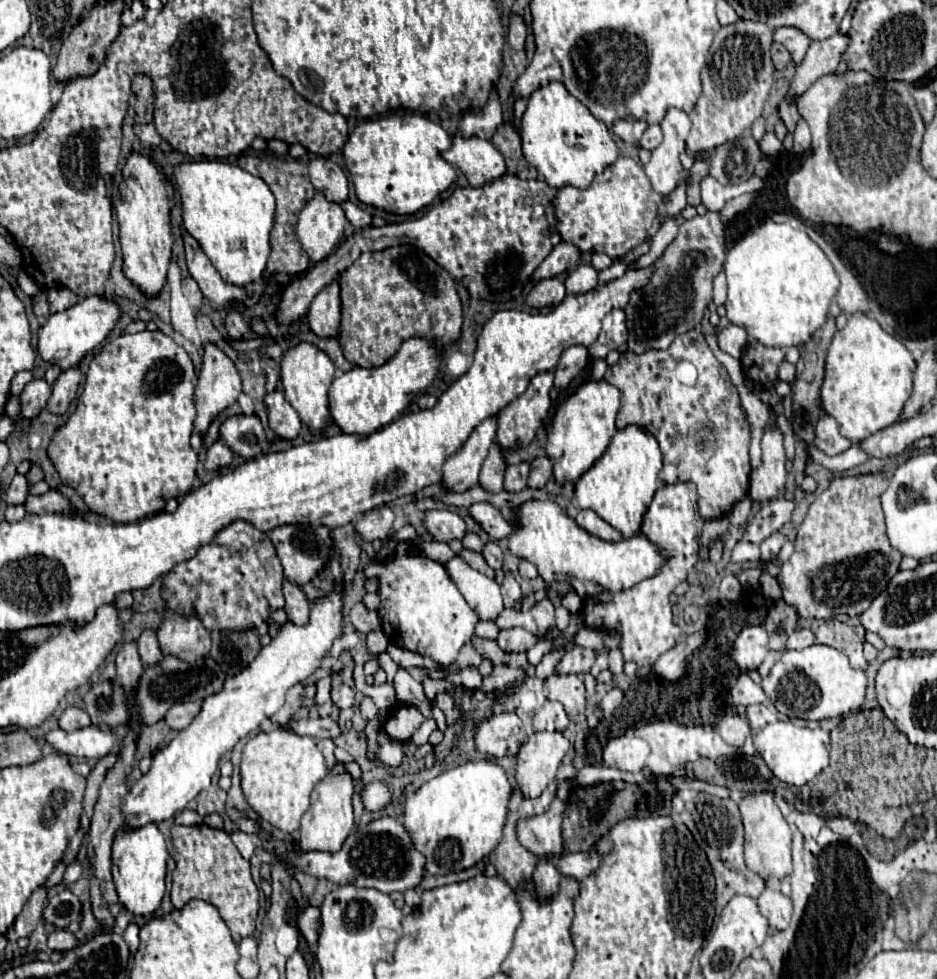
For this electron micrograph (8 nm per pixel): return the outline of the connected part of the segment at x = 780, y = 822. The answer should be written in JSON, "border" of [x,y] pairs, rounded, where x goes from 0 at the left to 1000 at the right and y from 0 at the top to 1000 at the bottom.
{"border":[[[810,808],[810,810],[795,810],[793,816],[789,818],[789,828],[791,828],[791,839],[795,845],[795,882],[799,884],[799,888],[804,888],[806,892],[812,892],[814,898],[821,898],[823,894],[827,896],[838,896],[844,892],[844,847],[840,843],[840,839],[836,837],[831,824],[825,818],[825,810],[823,808]]]}

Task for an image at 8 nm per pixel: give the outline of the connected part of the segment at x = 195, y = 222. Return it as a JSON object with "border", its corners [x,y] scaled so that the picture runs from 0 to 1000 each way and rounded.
{"border":[[[238,164],[193,166],[187,171],[187,187],[193,199],[195,232],[212,246],[240,289],[259,293],[279,283],[293,228],[293,201],[279,181]]]}

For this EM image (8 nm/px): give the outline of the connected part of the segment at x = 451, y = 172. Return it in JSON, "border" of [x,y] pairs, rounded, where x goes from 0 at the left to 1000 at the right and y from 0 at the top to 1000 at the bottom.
{"border":[[[447,115],[415,117],[409,122],[387,124],[377,132],[377,136],[372,138],[372,144],[366,150],[366,166],[368,166],[370,175],[375,177],[383,205],[411,213],[415,218],[436,220],[436,218],[445,218],[449,211],[458,209],[469,197],[473,197],[488,183],[486,171],[479,169],[471,160],[471,154],[479,152],[479,148],[481,148],[481,140],[473,134],[471,128],[466,128],[458,120],[447,117]]]}

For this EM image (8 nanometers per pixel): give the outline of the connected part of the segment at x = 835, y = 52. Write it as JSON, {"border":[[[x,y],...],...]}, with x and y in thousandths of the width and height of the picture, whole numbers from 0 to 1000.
{"border":[[[895,34],[880,42],[868,42],[857,64],[851,66],[851,75],[844,85],[844,95],[855,97],[859,95],[859,91],[863,91],[863,87],[868,87],[868,83],[889,75],[898,62],[898,54],[902,52],[904,44],[904,36]]]}

